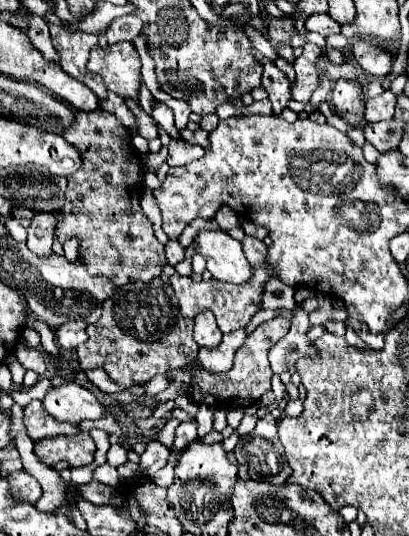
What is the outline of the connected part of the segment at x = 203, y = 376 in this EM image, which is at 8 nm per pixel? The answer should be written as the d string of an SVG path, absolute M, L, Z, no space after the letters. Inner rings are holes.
M277 317L271 321L261 323L253 333L247 335L245 343L239 347L239 351L235 353L235 363L227 373L209 373L209 371L201 371L199 369L199 361L189 363L189 367L183 369L171 369L169 371L169 385L165 391L155 395L157 405L173 401L177 397L181 397L185 391L187 395L197 403L197 405L207 405L211 409L223 409L223 411L231 411L231 409L247 409L251 407L265 391L271 389L271 367L269 367L269 359L267 353L269 349L287 335L291 327L291 321L285 317ZM233 397L237 401L233 401Z

